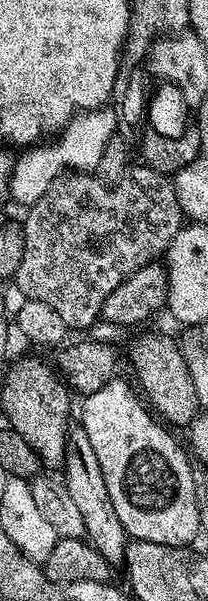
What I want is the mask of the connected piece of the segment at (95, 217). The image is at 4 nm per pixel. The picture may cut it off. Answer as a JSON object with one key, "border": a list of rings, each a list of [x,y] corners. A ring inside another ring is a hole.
{"border":[[[145,164],[131,165],[113,188],[90,172],[67,173],[55,179],[28,212],[30,215],[22,226],[24,256],[20,256],[16,275],[21,297],[49,304],[71,331],[81,332],[88,331],[101,319],[104,300],[116,292],[128,275],[157,263],[165,255],[173,237],[184,226],[173,181]]]}

